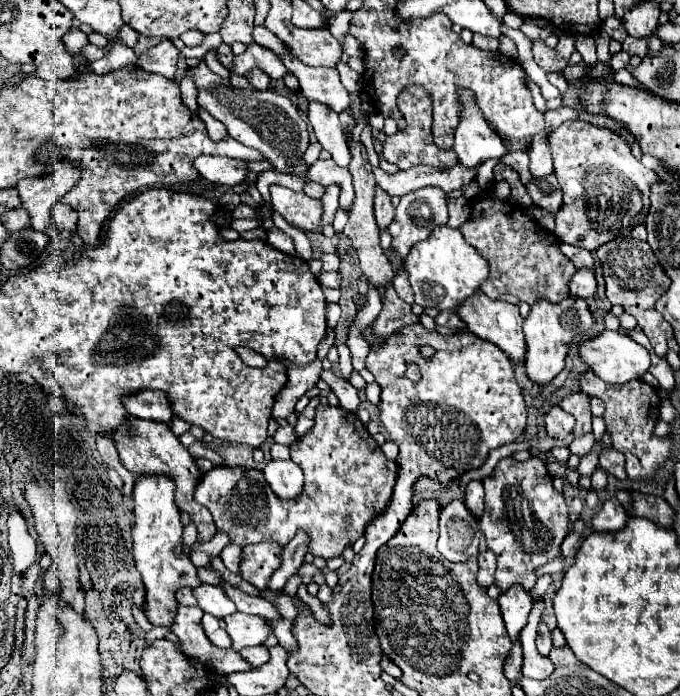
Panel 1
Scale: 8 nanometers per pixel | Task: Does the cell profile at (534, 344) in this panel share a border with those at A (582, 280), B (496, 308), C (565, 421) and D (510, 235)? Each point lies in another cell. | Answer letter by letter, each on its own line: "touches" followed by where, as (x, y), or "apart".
A: touches (578, 297)
B: touches (524, 339)
C: apart
D: touches (550, 301)

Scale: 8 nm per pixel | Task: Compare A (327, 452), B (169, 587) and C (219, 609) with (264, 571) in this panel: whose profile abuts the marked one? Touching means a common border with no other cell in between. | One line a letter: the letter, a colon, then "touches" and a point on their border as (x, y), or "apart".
A: touches (263, 541)
B: apart
C: apart

